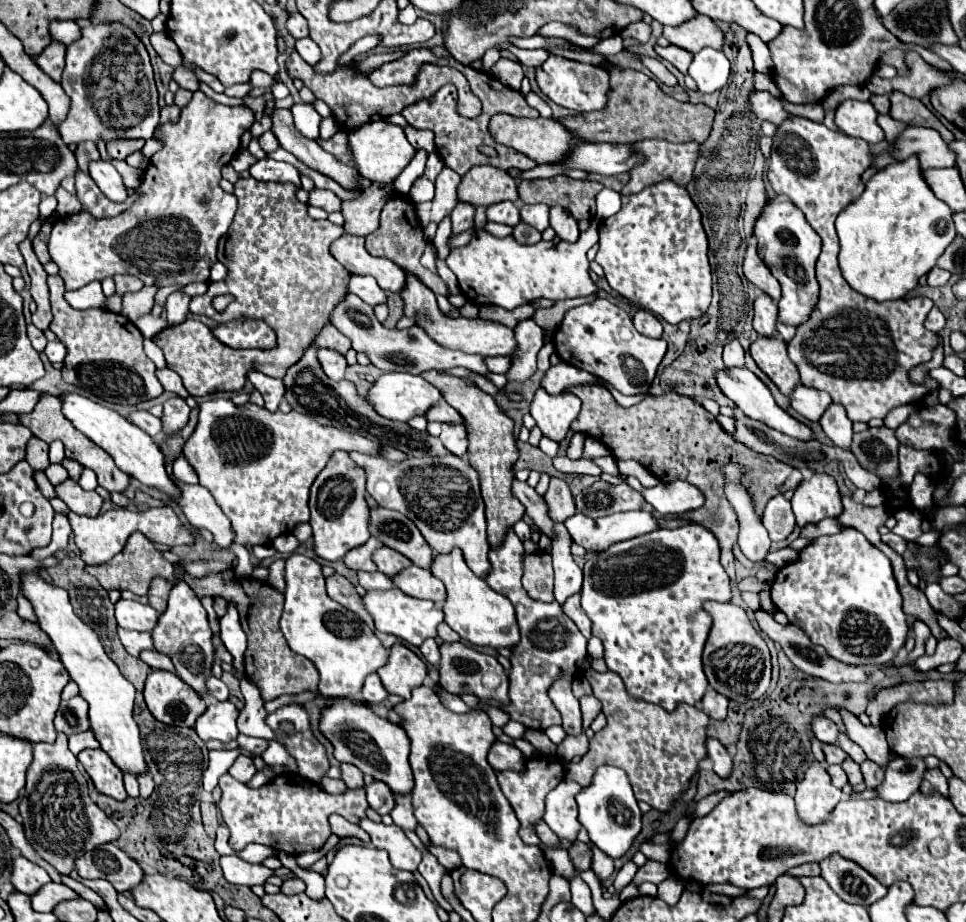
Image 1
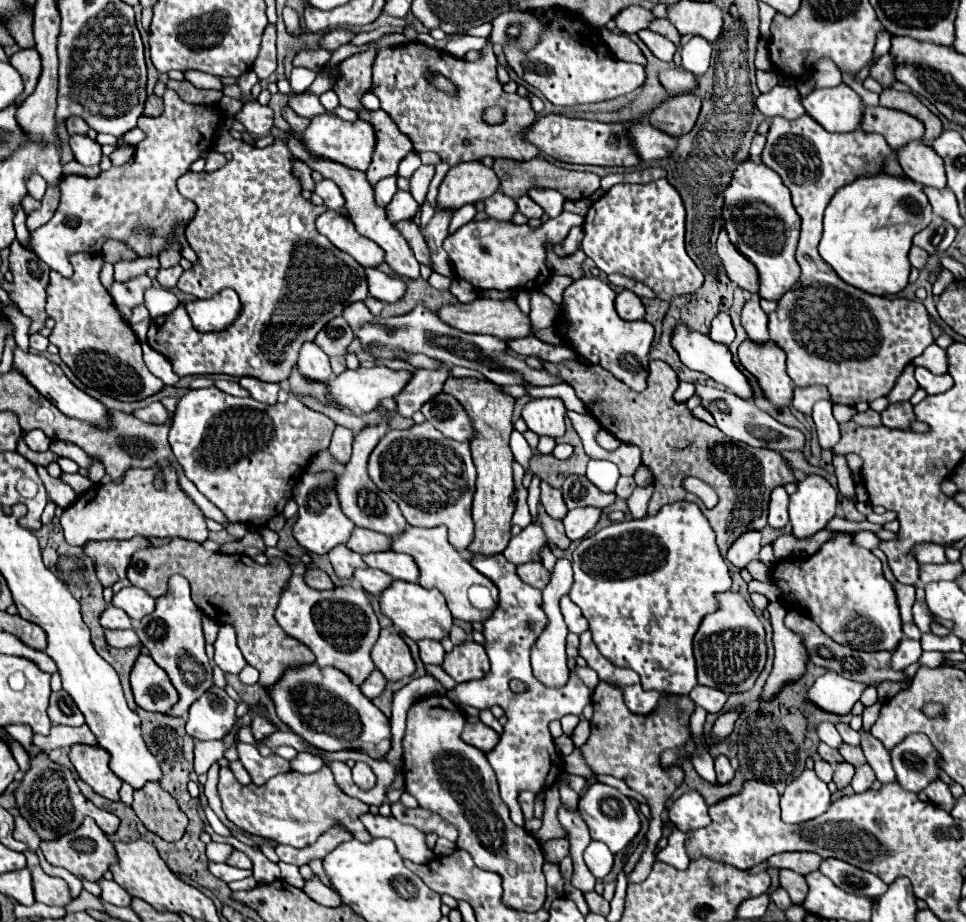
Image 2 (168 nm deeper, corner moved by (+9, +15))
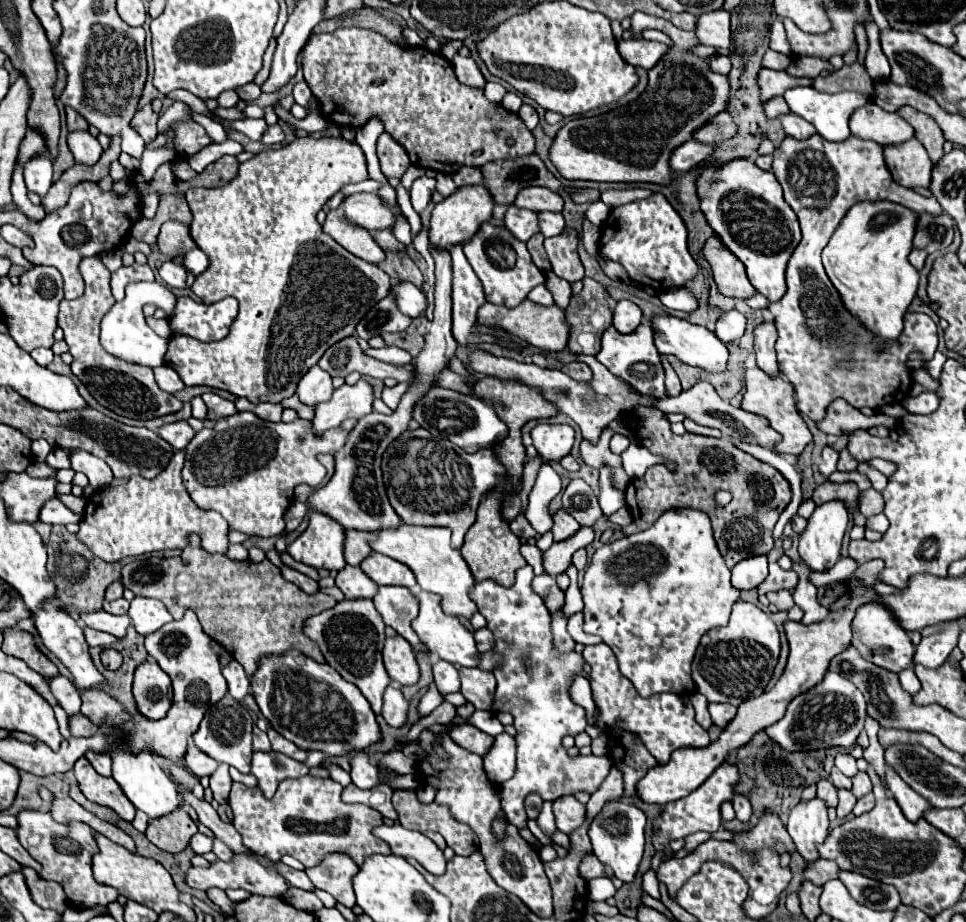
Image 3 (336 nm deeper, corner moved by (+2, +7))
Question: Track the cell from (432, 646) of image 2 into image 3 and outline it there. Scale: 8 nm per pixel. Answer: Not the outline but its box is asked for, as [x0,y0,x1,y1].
[432,660,460,696]

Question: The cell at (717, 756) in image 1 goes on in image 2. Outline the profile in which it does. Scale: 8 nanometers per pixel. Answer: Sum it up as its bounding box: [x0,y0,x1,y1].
[715,756,735,784]

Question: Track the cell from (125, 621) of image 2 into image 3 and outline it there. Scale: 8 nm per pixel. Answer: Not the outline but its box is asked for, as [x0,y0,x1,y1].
[80,610,130,638]

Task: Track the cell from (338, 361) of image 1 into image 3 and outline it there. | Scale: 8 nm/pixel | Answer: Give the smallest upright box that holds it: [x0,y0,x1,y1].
[298,366,334,406]

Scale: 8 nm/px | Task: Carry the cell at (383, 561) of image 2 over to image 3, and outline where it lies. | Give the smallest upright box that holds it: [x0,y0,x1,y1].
[360,552,418,590]

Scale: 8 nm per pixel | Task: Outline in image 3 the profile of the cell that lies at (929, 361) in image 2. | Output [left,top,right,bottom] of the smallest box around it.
[912,368,938,390]

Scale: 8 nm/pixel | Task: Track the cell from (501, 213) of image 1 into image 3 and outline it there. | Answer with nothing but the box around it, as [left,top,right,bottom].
[504,204,540,242]

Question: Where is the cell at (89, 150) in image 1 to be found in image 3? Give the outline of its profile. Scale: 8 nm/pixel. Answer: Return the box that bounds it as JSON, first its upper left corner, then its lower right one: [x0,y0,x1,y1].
[66,106,88,132]

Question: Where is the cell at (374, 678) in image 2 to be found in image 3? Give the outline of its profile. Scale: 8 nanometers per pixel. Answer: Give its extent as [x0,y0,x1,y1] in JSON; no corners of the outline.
[382,686,408,728]

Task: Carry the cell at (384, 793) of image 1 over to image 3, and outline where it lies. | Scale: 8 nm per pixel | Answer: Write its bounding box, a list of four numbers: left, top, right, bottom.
[350,754,378,788]

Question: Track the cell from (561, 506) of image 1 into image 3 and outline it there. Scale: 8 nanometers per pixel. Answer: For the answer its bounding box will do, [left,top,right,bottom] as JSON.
[552,510,580,542]

